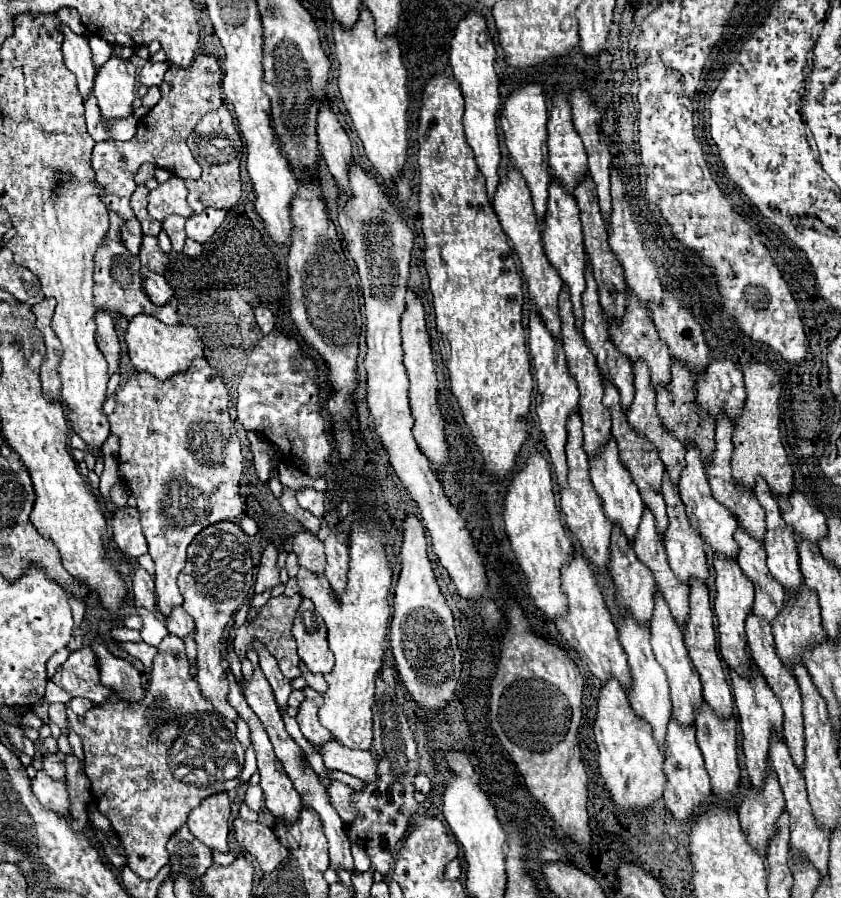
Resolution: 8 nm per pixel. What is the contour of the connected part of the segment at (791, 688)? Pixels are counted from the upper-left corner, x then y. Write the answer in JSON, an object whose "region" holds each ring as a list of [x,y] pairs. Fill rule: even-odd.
{"region":[[[749,611],[747,621],[745,621],[745,631],[747,631],[747,645],[751,651],[751,659],[755,661],[755,665],[759,667],[759,671],[765,675],[767,683],[771,685],[771,689],[775,691],[775,695],[779,697],[785,717],[783,717],[783,735],[787,741],[787,747],[791,751],[793,761],[797,763],[797,767],[803,767],[805,755],[803,755],[803,717],[801,717],[801,693],[799,693],[799,685],[795,675],[791,673],[791,669],[787,669],[783,665],[783,661],[779,661],[777,653],[775,653],[775,641],[773,641],[773,633],[771,633],[771,625],[767,625],[765,619],[757,617],[753,611]]]}

